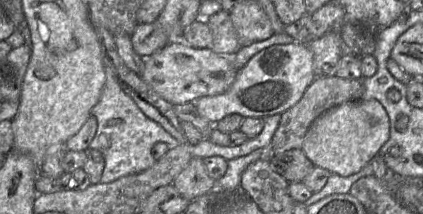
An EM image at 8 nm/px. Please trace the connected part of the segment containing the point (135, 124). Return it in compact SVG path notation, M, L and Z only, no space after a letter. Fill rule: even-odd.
M105 68L105 74L106 79L100 99L91 110L91 115L96 117L98 122L97 132L86 150L97 149L103 154L105 167L100 180L103 184L152 167L157 161L151 154L155 143L163 142L169 149L180 144L161 125L141 111L134 100L122 90L110 68Z

